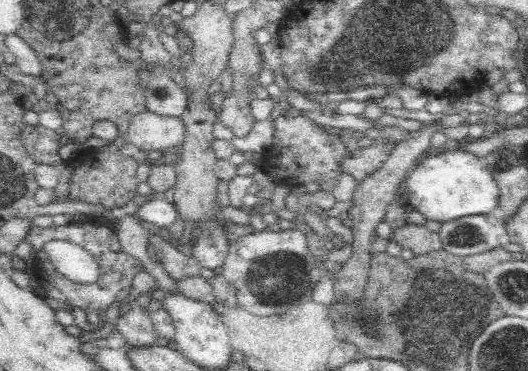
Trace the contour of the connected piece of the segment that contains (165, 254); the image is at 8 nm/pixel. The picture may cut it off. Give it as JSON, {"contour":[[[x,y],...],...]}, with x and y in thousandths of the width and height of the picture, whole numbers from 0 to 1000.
{"contour":[[[278,623],[277,633],[282,655],[295,671],[301,712],[328,755],[375,741],[384,725],[371,698],[348,690],[326,663],[326,655],[303,642],[303,633],[282,633]]]}

